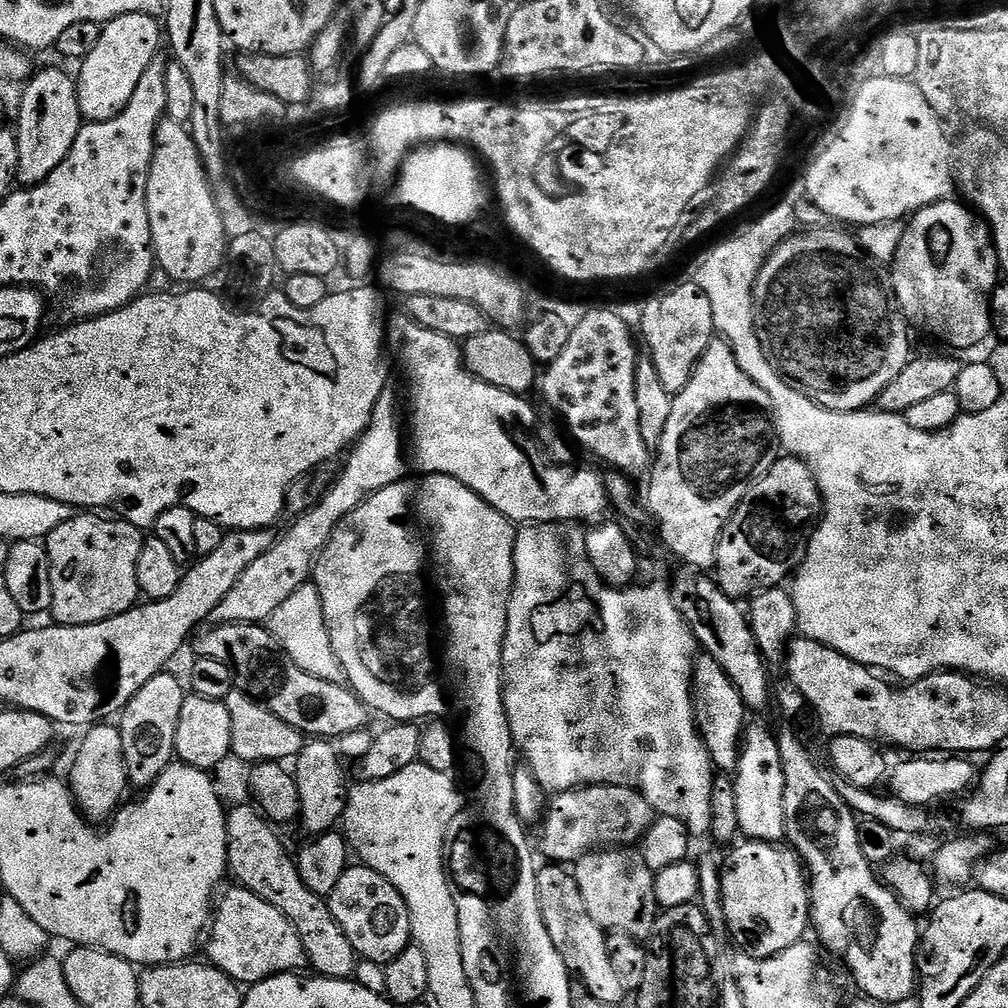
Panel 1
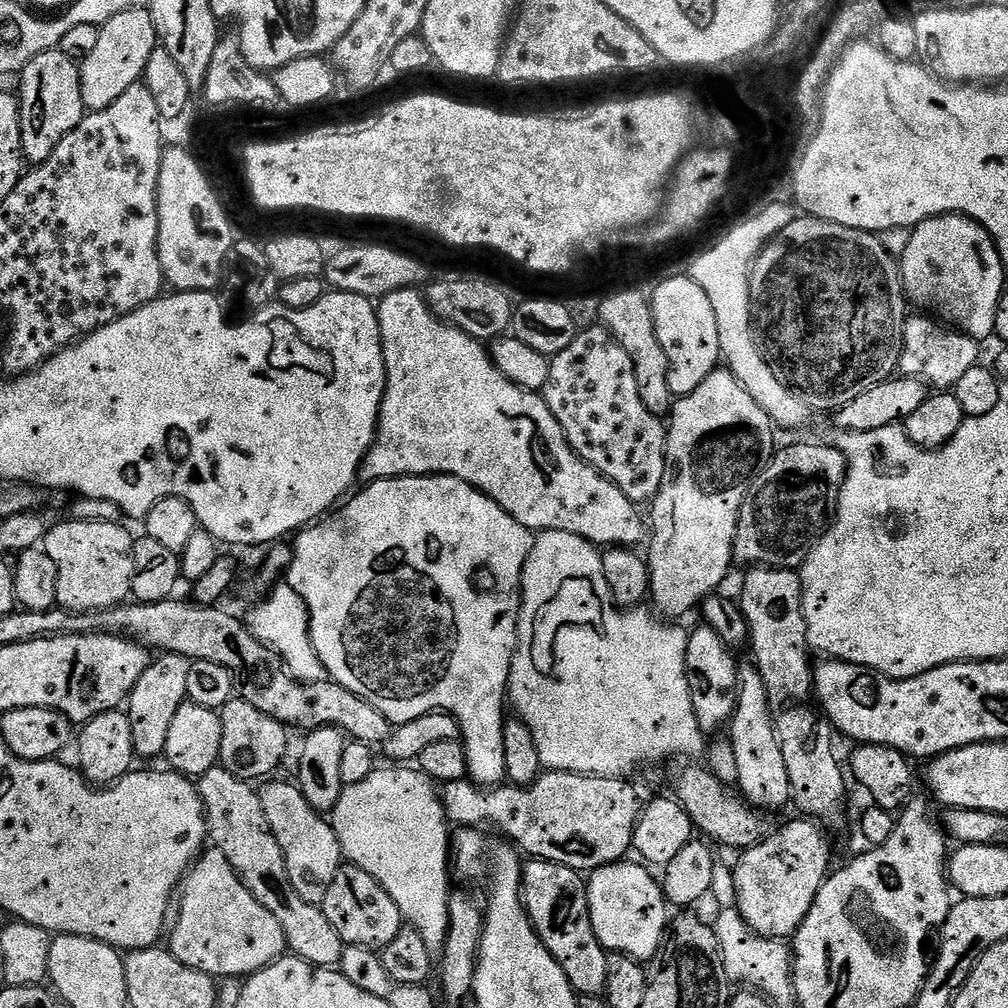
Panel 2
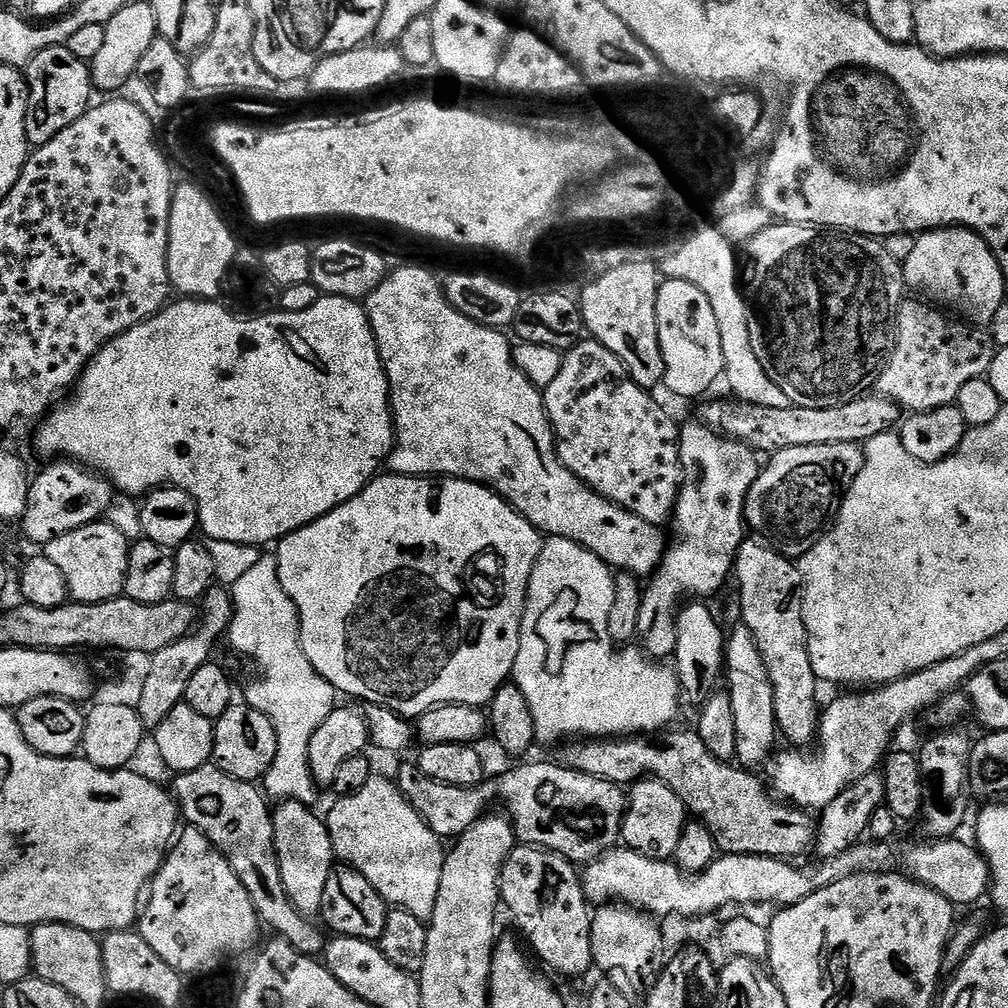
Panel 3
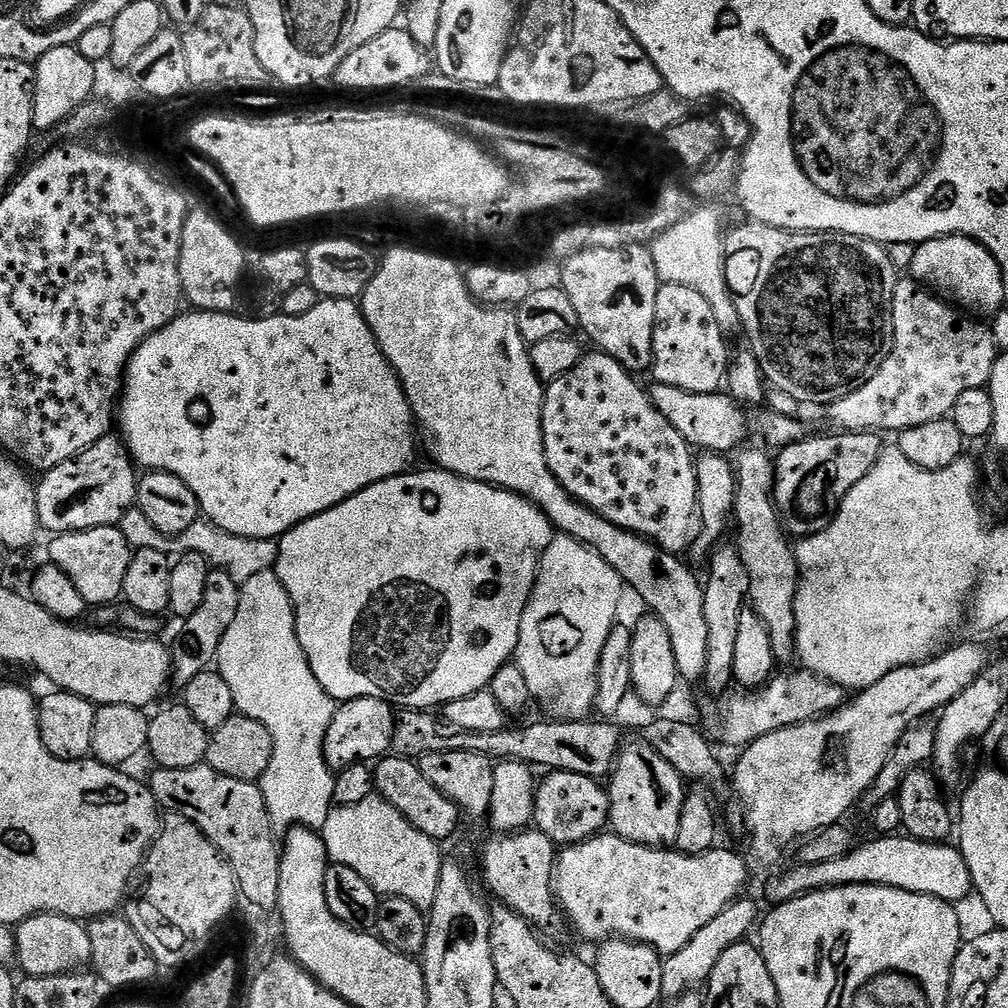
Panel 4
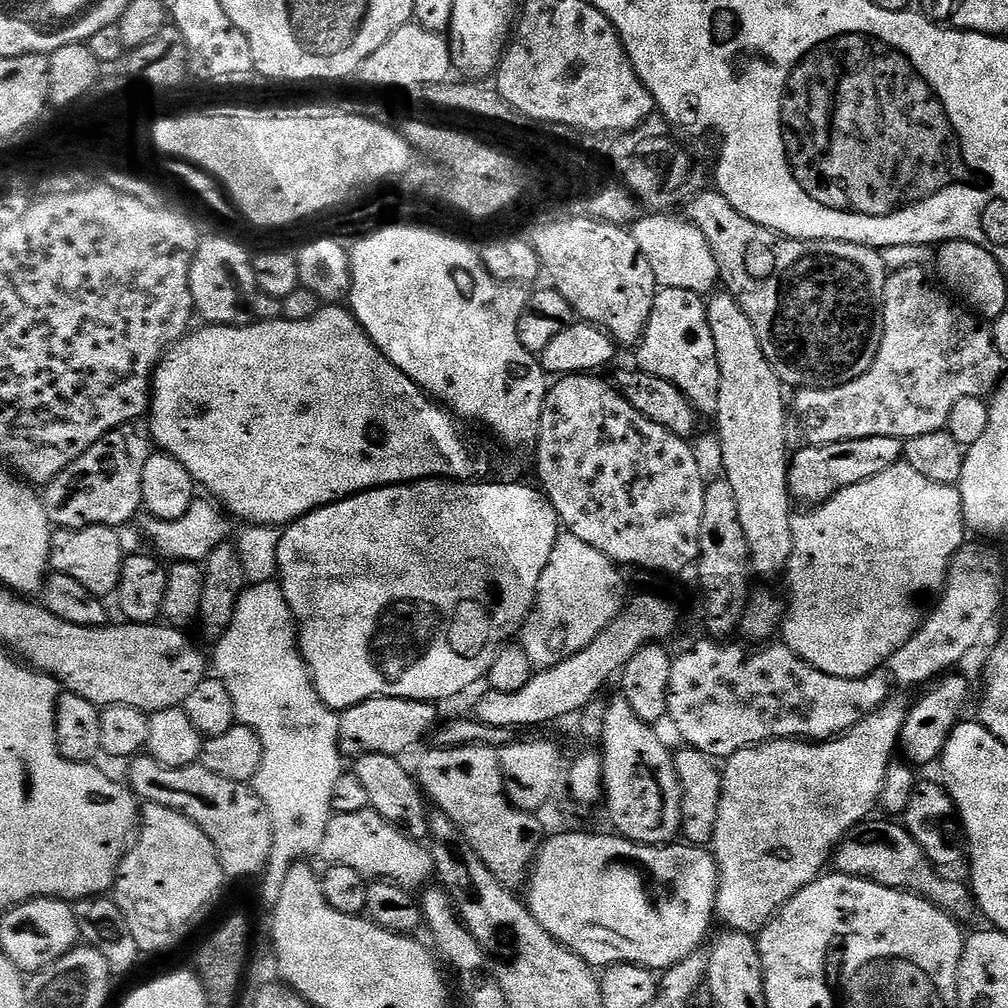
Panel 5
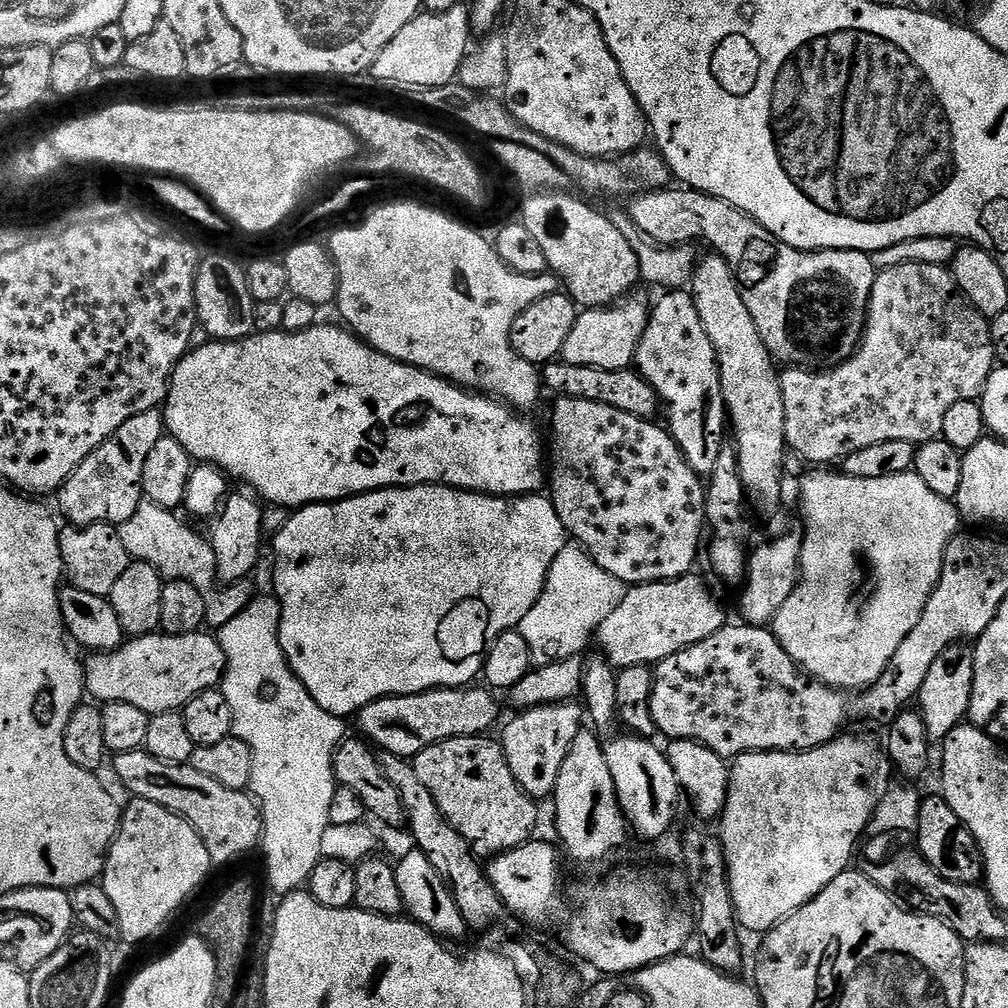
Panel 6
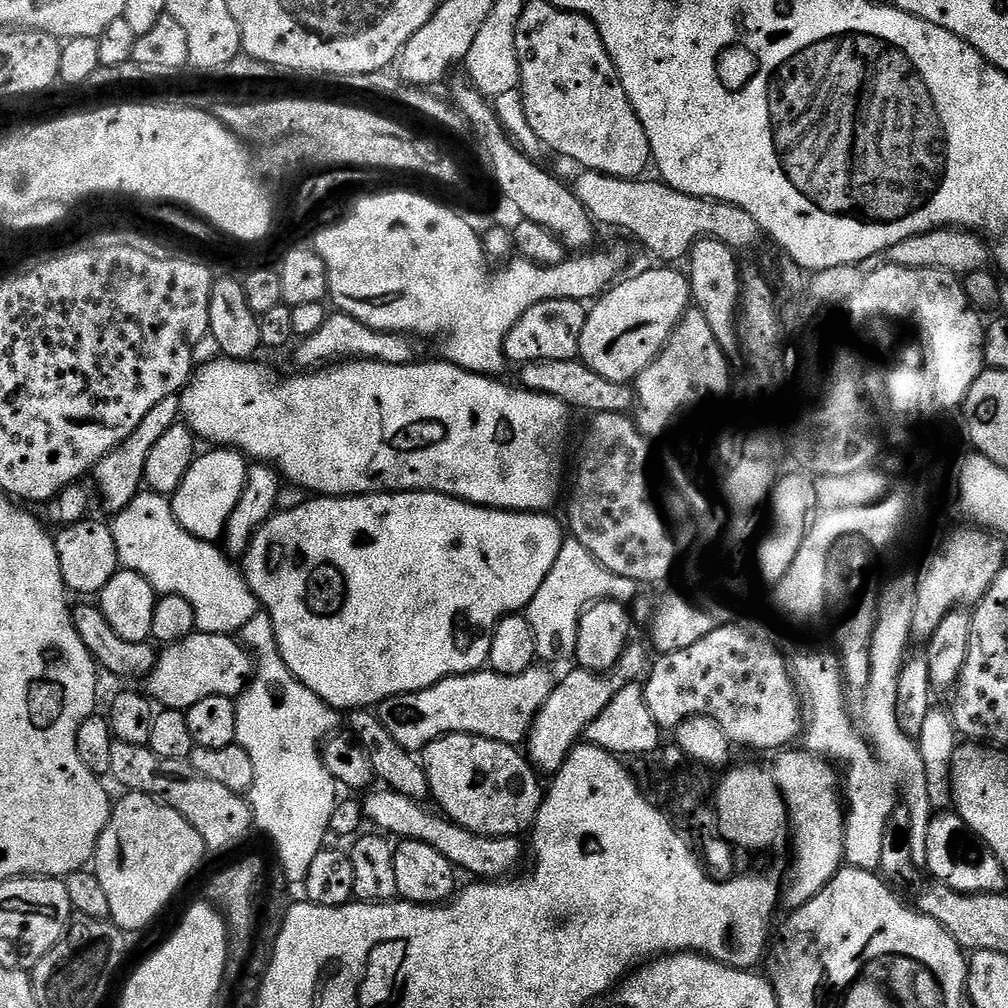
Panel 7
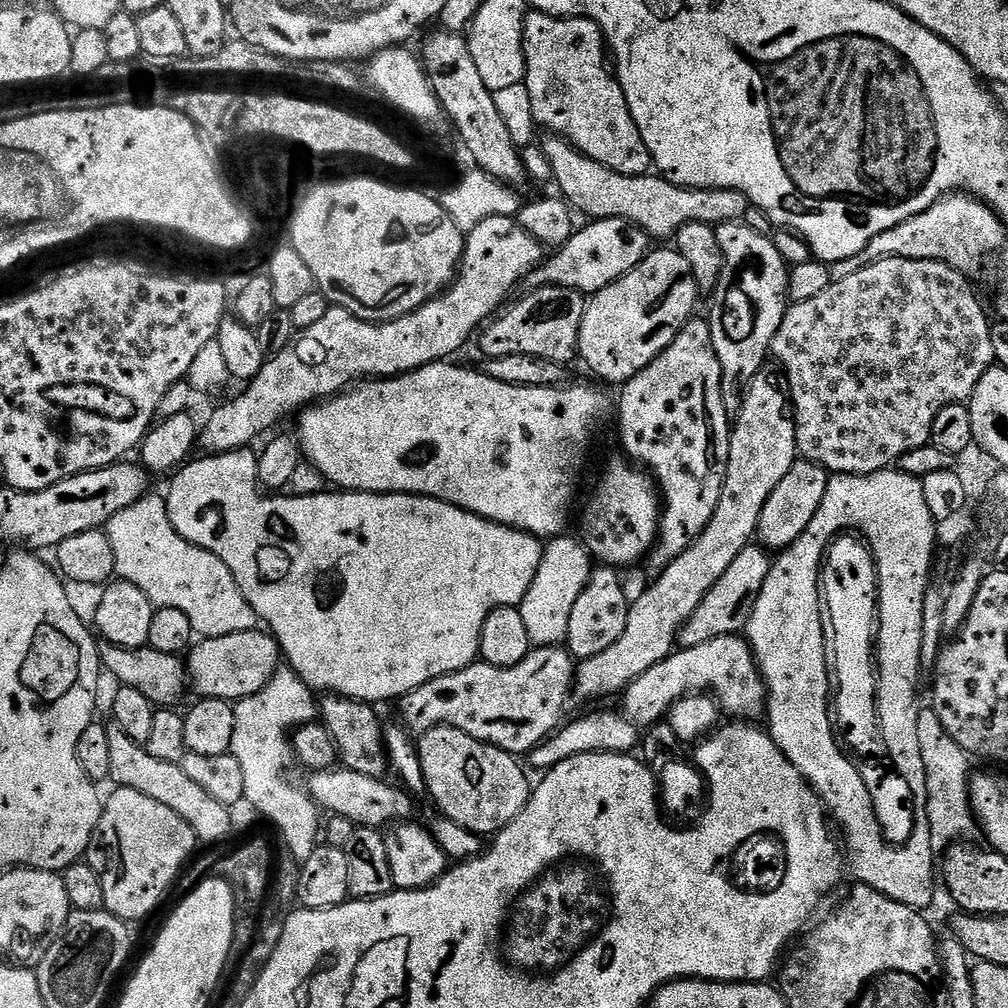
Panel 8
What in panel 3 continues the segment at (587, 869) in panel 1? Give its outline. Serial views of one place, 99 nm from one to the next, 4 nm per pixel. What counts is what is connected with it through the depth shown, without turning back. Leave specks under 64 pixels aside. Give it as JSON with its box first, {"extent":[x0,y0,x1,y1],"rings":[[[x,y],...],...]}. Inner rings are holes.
{"extent":[590,902,666,986],"rings":[[[619,902],[597,907],[592,917],[590,934],[593,965],[597,969],[601,968],[604,974],[617,972],[632,984],[644,984],[643,986],[655,984],[666,963],[664,936],[655,923],[659,924],[649,913]]]}

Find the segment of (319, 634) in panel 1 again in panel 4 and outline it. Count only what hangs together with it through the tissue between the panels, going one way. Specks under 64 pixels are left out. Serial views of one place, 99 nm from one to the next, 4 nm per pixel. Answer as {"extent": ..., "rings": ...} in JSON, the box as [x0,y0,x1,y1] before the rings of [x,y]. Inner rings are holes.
{"extent":[214,571,338,830],"rings":[[[275,571],[254,574],[254,578],[240,585],[238,614],[234,614],[234,622],[230,622],[230,630],[226,630],[218,646],[214,664],[220,676],[226,678],[230,685],[236,712],[262,722],[262,726],[270,730],[274,754],[270,754],[270,766],[258,783],[273,825],[280,830],[297,826],[323,829],[328,813],[334,807],[336,781],[333,769],[328,767],[324,757],[324,739],[338,704],[330,694],[326,694],[318,678],[314,678],[314,670],[298,642],[296,611],[292,609],[292,599],[290,594],[286,594],[286,586],[282,586]]]}

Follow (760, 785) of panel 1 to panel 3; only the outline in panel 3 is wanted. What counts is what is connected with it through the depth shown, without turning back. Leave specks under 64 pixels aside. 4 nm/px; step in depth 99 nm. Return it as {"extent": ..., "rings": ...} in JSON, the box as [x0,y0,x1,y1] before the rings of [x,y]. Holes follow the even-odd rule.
{"extent":[724,622,778,770],"rings":[[[742,622],[737,623],[733,632],[729,631],[724,645],[724,671],[726,691],[734,710],[737,731],[737,750],[735,759],[745,769],[760,770],[773,759],[777,747],[778,729],[774,714],[774,686],[770,686],[770,674],[766,674],[766,662],[758,654],[754,634]],[[728,684],[728,685],[727,685]],[[773,747],[773,748],[772,748]]]}

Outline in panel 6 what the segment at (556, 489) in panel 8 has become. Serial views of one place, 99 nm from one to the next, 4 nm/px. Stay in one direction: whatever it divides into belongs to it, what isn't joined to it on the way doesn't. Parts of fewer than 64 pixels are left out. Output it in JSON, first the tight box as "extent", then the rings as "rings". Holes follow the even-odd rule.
{"extent":[162,322,546,510],"rings":[[[317,322],[311,328],[307,328],[301,332],[286,332],[283,330],[276,332],[256,332],[244,340],[217,340],[201,348],[189,350],[180,359],[178,366],[172,371],[172,379],[168,381],[168,398],[162,405],[164,426],[167,435],[174,437],[192,455],[193,461],[211,464],[213,468],[219,468],[225,477],[231,478],[233,481],[235,481],[234,479],[242,480],[238,482],[243,482],[247,487],[252,488],[261,501],[267,502],[269,500],[267,502],[269,505],[277,508],[287,508],[289,510],[302,508],[306,504],[330,504],[334,500],[346,500],[349,496],[360,496],[363,492],[377,492],[379,488],[408,488],[412,484],[448,484],[452,488],[465,488],[467,492],[485,492],[488,496],[530,496],[539,493],[543,489],[540,488],[543,484],[545,487],[546,448],[545,445],[544,448],[540,445],[539,430],[530,421],[523,420],[520,417],[523,415],[517,414],[507,404],[493,397],[483,394],[473,394],[469,389],[461,388],[460,385],[452,383],[450,380],[444,380],[432,372],[423,372],[420,368],[398,362],[394,358],[382,354],[377,348],[373,348],[371,344],[361,340],[355,332],[349,330],[347,327],[341,326],[339,323],[336,324]]]}

